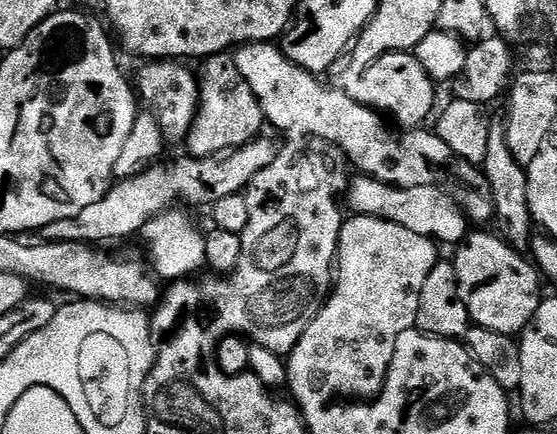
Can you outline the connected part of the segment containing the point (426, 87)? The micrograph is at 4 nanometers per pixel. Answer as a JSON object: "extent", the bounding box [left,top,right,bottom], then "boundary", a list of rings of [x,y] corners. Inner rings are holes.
{"extent":[344,52,435,130],"boundary":[[[389,52],[372,66],[368,66],[362,72],[355,72],[349,77],[351,80],[344,84],[344,91],[356,102],[360,102],[365,108],[373,108],[379,114],[387,114],[399,124],[402,130],[418,130],[422,124],[435,111],[434,88],[435,81],[420,66],[420,62],[410,52]]]}

